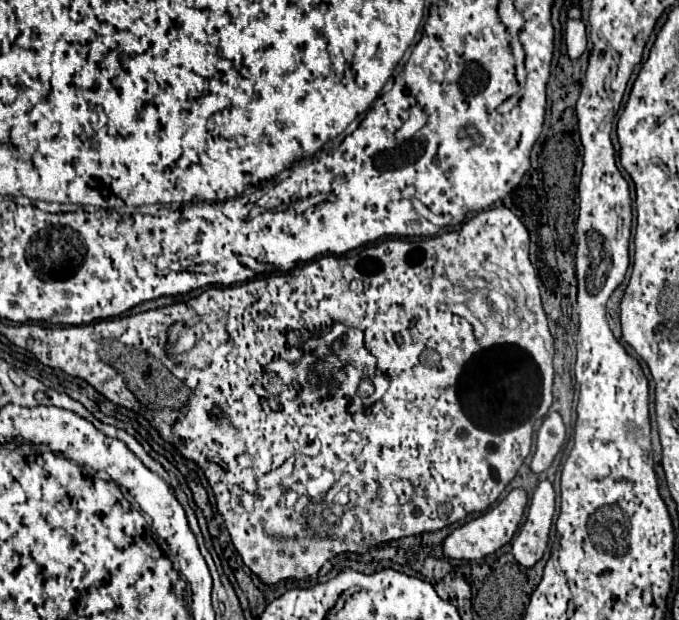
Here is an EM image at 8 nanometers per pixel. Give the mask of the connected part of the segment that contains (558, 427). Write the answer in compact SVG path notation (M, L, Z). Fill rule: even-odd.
M550 412L536 434L536 450L532 454L530 470L544 472L552 464L554 456L560 452L564 438L566 438L566 430L564 430L560 414Z

